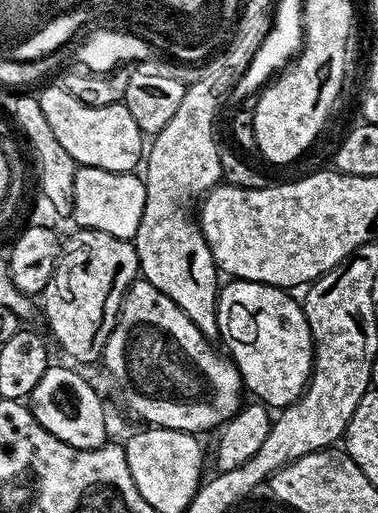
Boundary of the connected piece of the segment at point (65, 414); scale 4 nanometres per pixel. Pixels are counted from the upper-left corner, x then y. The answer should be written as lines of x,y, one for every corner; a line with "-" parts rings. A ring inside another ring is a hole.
49,365
42,373
42,381
34,385
30,396
32,415
58,441
78,449
94,449
104,446
109,438
108,423
104,420
104,403
100,395
79,375
68,367

